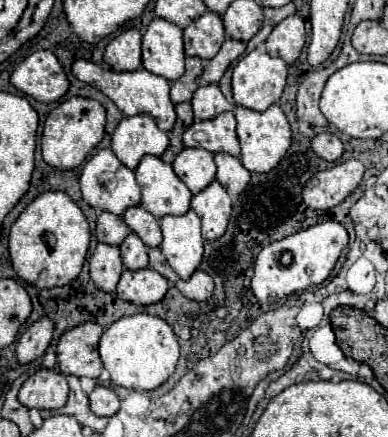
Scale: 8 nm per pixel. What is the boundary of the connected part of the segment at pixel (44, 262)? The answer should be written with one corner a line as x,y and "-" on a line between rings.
44,192
32,200
12,224
8,242
12,266
18,278
36,288
54,288
72,282
84,266
88,246
88,220
66,192

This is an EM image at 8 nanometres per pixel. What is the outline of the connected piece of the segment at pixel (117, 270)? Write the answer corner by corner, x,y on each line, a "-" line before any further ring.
98,244
98,248
90,258
90,278
94,280
94,284
104,292
114,292
122,272
124,266
118,246

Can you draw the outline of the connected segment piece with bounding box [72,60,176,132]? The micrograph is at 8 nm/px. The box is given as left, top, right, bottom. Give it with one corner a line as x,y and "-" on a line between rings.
76,60
72,64
72,74
82,80
88,82
92,86
96,86
98,90
102,90
126,116
136,116
136,114
148,114
156,120
158,128
164,132
170,132
174,122
176,122
176,112
174,112
174,104
170,100
170,82
162,76
156,76
144,68
134,70
134,72
114,72
114,70
104,70
94,62
88,60

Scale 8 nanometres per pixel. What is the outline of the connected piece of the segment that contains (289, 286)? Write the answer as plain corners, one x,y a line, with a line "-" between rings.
334,220
320,222
316,226
310,226
306,230
300,230
296,234
290,234
282,240
264,246
254,264
254,278
252,278
254,296
264,304
276,304
278,300
282,300
292,292
322,284
330,276
336,260
340,258
340,252
346,246
348,246
348,232
342,224

